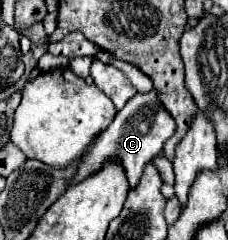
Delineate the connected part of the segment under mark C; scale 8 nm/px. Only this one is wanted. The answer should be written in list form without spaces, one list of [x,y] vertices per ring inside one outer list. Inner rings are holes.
[[[155,90],[149,94],[139,92],[135,98],[131,98],[127,102],[127,106],[121,112],[115,114],[115,120],[111,122],[111,126],[95,140],[89,154],[81,160],[77,174],[69,180],[69,186],[85,180],[93,172],[97,172],[105,162],[115,160],[125,170],[129,188],[135,188],[145,170],[145,164],[163,150],[163,144],[171,138],[173,130],[175,130],[175,122],[173,122],[173,118],[169,118],[169,114],[165,114],[165,106],[161,106],[157,92]]]

